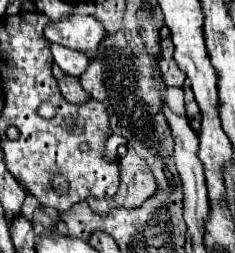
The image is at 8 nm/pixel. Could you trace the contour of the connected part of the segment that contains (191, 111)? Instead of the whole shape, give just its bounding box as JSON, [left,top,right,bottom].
[183,85,201,133]

